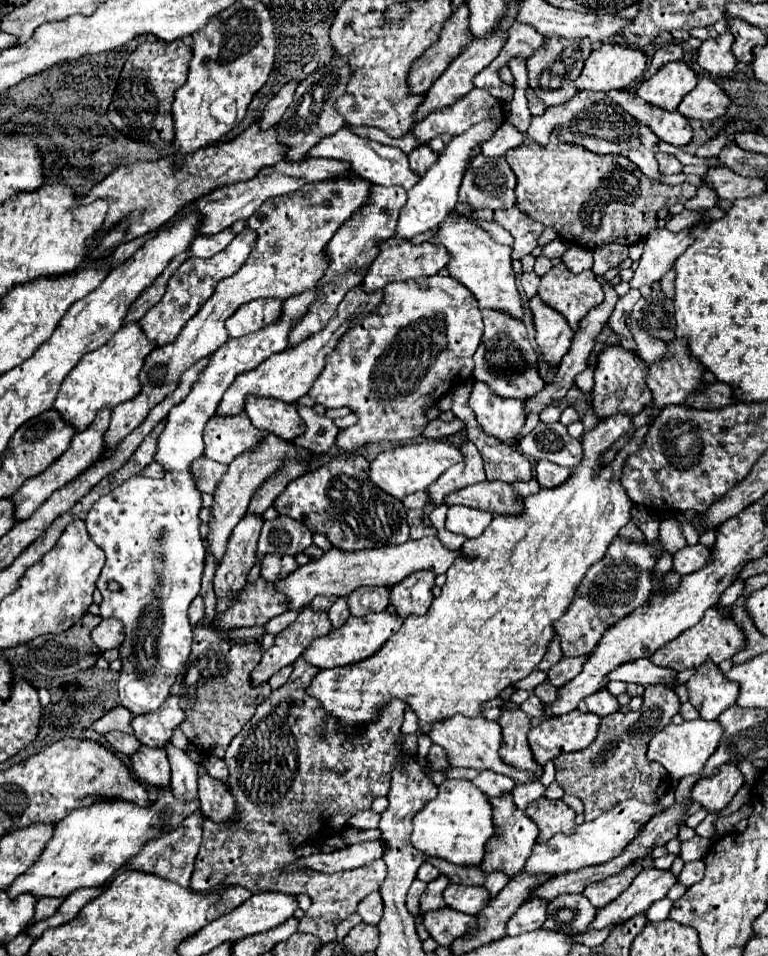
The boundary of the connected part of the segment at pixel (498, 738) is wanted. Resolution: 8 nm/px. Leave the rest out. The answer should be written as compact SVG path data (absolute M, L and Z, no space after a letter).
M482 715L476 719L470 717L452 717L452 721L446 721L444 725L436 725L436 729L432 729L432 737L430 737L436 745L444 747L450 759L452 767L470 767L476 771L494 771L500 775L510 777L516 785L528 783L534 777L534 771L524 771L524 769L516 769L506 765L500 759L500 747L502 747L502 729L496 721L486 721Z

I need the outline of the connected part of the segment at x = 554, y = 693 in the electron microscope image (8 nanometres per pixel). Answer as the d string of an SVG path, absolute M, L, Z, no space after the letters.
M548 681L540 683L536 689L534 689L534 695L542 701L542 703L552 703L556 697L558 697L558 689L552 687Z

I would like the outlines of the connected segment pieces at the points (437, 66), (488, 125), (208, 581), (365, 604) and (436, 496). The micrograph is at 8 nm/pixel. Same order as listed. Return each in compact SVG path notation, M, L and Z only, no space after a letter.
M464 3L446 21L438 43L428 47L412 63L406 79L410 93L412 95L426 93L426 89L440 77L440 73L444 73L448 61L452 61L452 57L456 57L456 53L460 53L460 49L464 49L464 45L468 45L470 39L472 33L468 29L468 5Z
M486 119L474 127L470 127L468 131L464 131L462 135L456 135L446 147L444 151L440 153L436 165L432 165L426 175L408 191L408 201L406 205L402 207L400 211L400 221L398 221L398 227L396 227L396 237L400 239L410 239L414 235L420 235L424 231L430 231L434 229L450 211L454 211L454 205L458 203L458 187L462 183L462 177L464 177L464 171L468 167L468 161L470 161L470 153L472 149L476 149L480 143L488 141L494 131L498 129L498 121L492 121L492 119Z
M206 557L206 569L200 589L200 595L204 599L204 623L200 627L194 627L192 653L188 659L188 669L198 669L200 681L194 687L188 687L186 683L176 683L172 687L172 695L180 699L180 707L186 713L182 731L188 737L188 741L206 755L224 757L230 741L252 719L256 707L270 697L270 689L268 685L250 685L250 673L262 657L260 647L256 643L234 645L230 641L220 641L220 637L216 637L216 633L212 631L212 617L216 615L216 595L212 581L216 567L216 561L212 561L212 557Z
M360 587L360 589L354 589L348 599L350 599L350 613L354 617L364 617L368 613L380 613L388 607L388 597L390 597L390 591L384 589L384 587Z
M468 441L460 449L462 449L466 461L458 463L456 467L450 467L446 473L442 473L440 479L436 479L428 487L428 497L436 507L444 505L444 497L448 493L464 489L468 485L474 485L474 483L480 483L486 479L484 467L482 467L482 455L476 449L476 445L472 445L472 441Z

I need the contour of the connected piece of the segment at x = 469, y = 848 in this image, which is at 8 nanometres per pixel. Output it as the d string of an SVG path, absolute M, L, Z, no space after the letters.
M456 779L444 781L438 787L438 797L432 799L412 819L414 831L410 843L426 857L438 857L454 865L480 865L486 853L486 843L494 837L496 827L492 821L492 803L470 781Z

